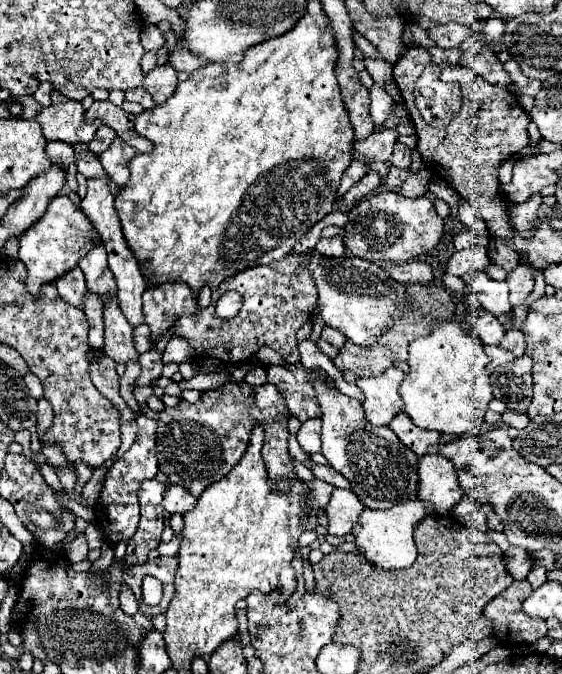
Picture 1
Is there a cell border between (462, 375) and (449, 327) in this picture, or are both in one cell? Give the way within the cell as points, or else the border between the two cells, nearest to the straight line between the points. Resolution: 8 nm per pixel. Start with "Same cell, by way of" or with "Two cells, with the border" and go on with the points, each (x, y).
Same cell, by way of (461, 367)

